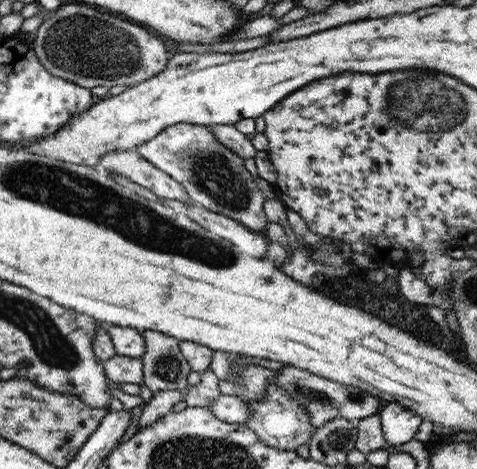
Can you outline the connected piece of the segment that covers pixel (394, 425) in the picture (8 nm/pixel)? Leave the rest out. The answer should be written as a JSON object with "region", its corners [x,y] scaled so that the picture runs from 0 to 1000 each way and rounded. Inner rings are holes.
{"region":[[[828,857],[801,866],[795,874],[795,896],[799,896],[799,925],[807,938],[807,955],[816,962],[866,936],[883,900],[878,887],[862,883],[862,874],[849,874]]]}

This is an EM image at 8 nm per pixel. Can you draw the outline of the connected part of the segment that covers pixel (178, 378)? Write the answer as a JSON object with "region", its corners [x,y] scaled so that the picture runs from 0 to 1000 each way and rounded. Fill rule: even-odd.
{"region":[[[300,706],[304,746],[298,774],[300,819],[321,838],[342,832],[388,832],[394,823],[394,774],[375,748],[373,725],[340,708]]]}

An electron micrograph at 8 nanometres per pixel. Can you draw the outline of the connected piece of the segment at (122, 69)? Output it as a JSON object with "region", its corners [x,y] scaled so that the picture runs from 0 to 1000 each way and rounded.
{"region":[[[130,9],[90,41],[67,94],[82,134],[99,154],[184,190],[291,179],[329,160],[354,126],[342,87],[308,62],[161,9]]]}

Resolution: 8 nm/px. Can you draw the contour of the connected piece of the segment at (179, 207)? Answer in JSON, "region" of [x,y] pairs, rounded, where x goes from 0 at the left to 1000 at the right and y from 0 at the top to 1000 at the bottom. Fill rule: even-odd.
{"region":[[[331,422],[331,431],[358,443],[363,452],[388,456],[426,488],[451,497],[455,505],[484,516],[497,531],[528,550],[556,550],[558,520],[551,507],[530,493],[512,486],[495,469],[476,465],[403,433],[384,433],[350,422]]]}

